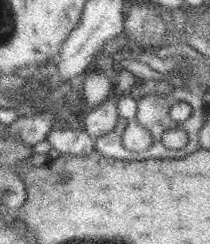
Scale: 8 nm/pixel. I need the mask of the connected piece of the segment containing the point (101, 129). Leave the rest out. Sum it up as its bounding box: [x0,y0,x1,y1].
[85,95,120,138]

